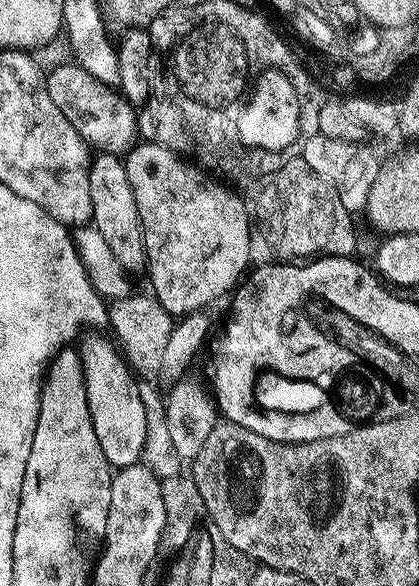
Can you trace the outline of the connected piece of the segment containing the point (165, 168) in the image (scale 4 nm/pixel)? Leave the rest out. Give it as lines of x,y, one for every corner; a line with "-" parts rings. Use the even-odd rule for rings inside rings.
137,143
123,157
123,162
130,190
134,190
134,206
138,206
138,218
144,231
146,277
152,283
150,292
155,300
171,317
183,318
189,312
207,309
207,304
214,303
228,291
231,293
245,275
244,267
252,252
252,236
248,233
250,212
249,209
248,212
244,209
243,202
228,189
231,187
213,178
195,163
189,162
179,152
171,152
161,144

